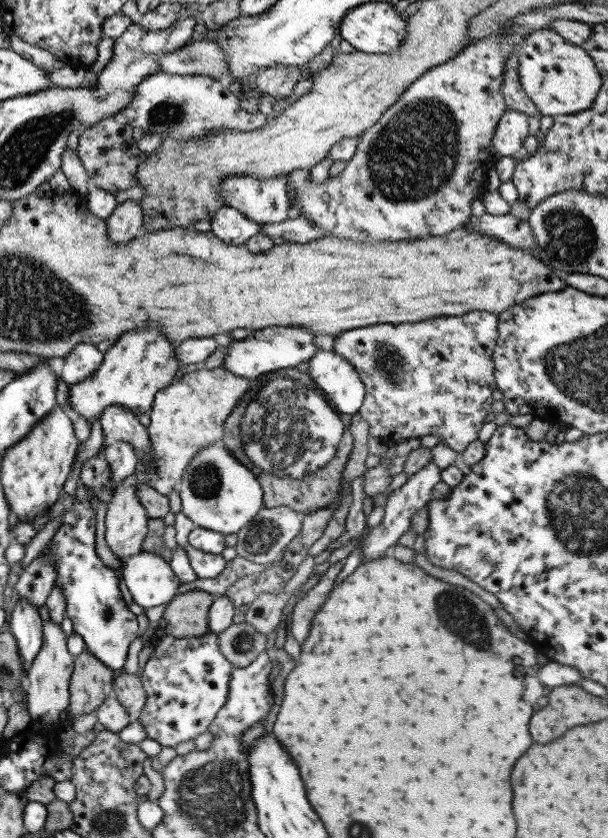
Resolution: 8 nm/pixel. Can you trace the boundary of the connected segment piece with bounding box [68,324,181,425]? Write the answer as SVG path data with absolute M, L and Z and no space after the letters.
M151 324L148 328L143 326L140 330L137 328L132 332L124 333L124 336L114 342L105 353L102 364L92 376L69 386L69 405L76 414L84 416L91 425L95 420L99 420L106 408L112 405L124 407L135 415L150 411L155 394L159 390L165 389L174 380L176 371L181 367L175 358L175 349L176 344L168 340L168 337L164 337L164 333L160 332L159 328L152 328Z

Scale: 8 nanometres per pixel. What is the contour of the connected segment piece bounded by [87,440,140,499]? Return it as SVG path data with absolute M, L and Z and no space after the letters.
M118 440L110 442L106 448L103 448L103 455L108 463L111 475L108 486L104 489L87 489L93 498L103 499L105 494L113 494L120 482L135 473L138 468L139 458L135 448L129 442Z

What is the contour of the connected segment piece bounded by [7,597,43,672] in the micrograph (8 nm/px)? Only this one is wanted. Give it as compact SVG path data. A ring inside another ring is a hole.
M18 597L17 603L10 614L7 629L11 631L16 639L18 650L22 659L22 668L25 672L32 666L32 661L39 653L42 646L43 621L38 613L37 606L34 603L20 602Z

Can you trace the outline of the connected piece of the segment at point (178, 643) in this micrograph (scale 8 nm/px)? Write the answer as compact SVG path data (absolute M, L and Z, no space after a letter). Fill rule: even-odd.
M208 631L200 636L176 638L166 633L144 664L140 677L147 700L138 720L146 728L146 737L157 740L162 747L176 748L179 743L194 740L196 736L206 732L228 700L233 671L232 664L220 652L217 634Z

